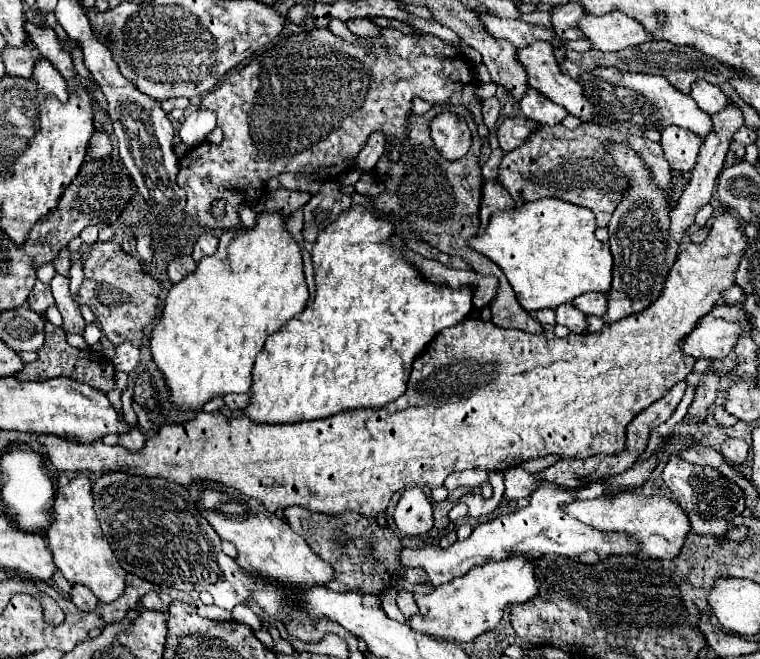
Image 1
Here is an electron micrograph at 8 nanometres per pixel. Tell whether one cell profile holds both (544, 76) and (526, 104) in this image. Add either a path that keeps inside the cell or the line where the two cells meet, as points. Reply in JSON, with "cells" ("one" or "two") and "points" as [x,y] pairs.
{"cells":"two","points":[[529,87],[540,92],[548,100],[564,107],[569,115]]}

